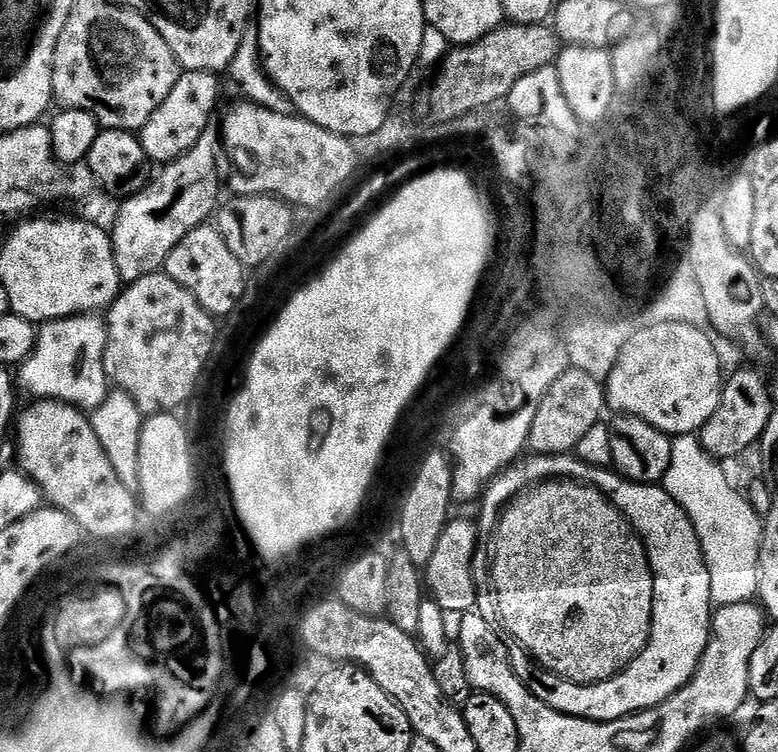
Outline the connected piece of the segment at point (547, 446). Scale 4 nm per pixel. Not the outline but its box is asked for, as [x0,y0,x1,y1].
[528,367,606,456]

